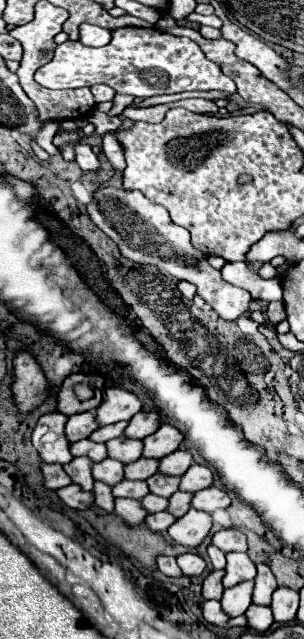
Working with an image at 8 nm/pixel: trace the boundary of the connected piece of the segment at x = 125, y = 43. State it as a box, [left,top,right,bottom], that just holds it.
[35,27,235,97]

